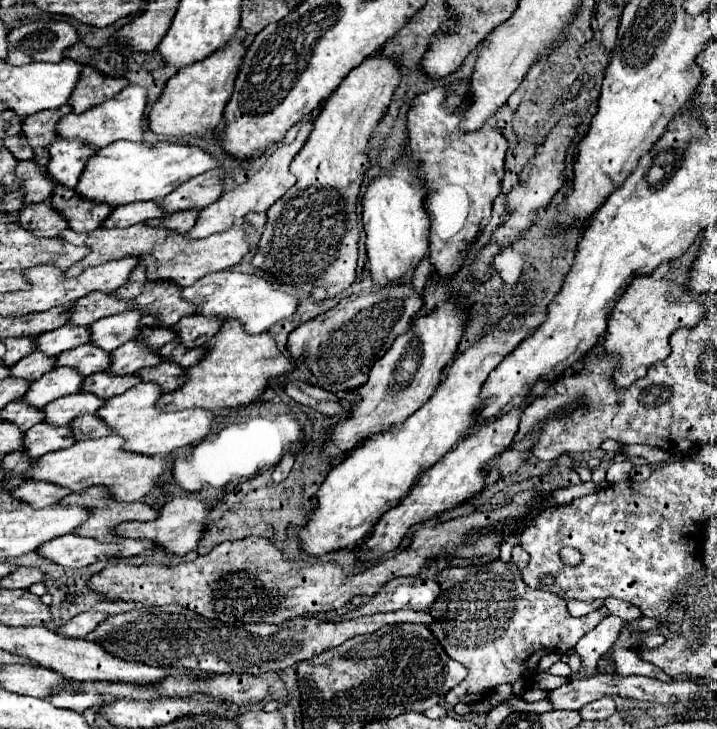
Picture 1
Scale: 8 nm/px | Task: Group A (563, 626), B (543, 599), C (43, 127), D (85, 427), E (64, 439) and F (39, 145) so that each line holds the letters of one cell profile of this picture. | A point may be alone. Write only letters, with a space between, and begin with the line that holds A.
A B
C F
D
E

